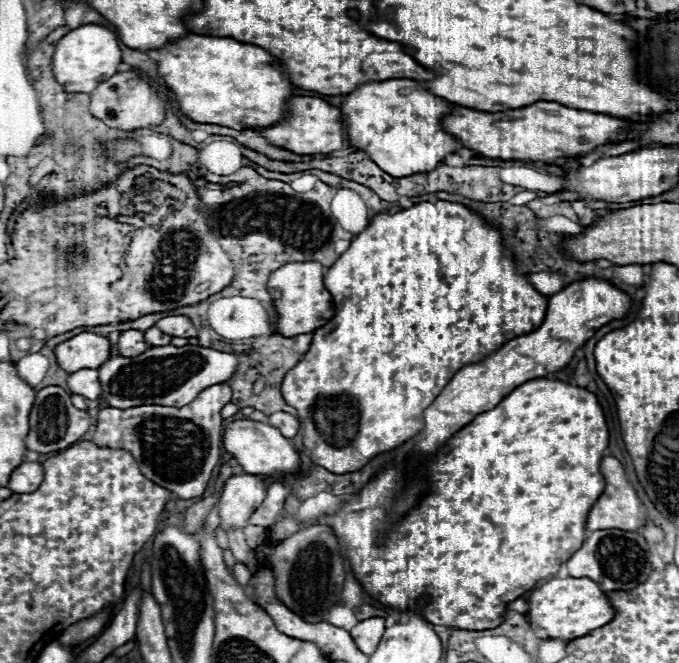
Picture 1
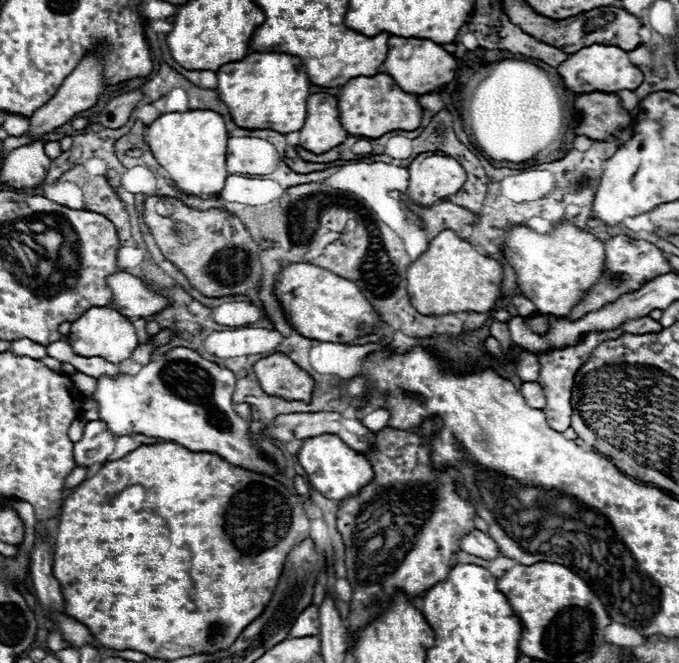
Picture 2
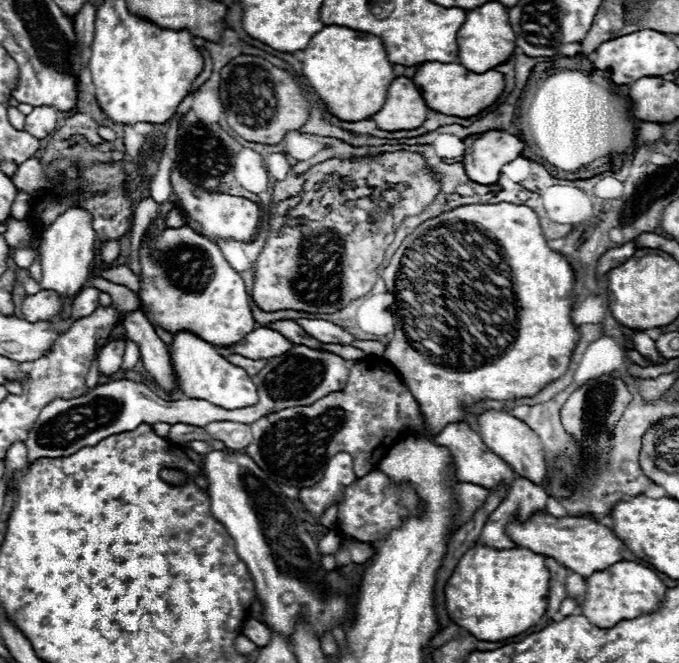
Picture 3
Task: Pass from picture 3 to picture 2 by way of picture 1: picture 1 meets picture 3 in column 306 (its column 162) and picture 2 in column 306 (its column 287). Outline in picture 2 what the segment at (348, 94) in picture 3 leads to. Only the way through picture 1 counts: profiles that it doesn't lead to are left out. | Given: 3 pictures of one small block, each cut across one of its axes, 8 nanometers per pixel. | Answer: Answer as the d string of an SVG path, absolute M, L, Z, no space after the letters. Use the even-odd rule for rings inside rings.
M252 52L240 62L224 64L216 74L216 92L230 108L234 124L240 128L274 128L276 132L288 134L298 132L304 126L306 100L312 94L312 84L298 56L278 52Z

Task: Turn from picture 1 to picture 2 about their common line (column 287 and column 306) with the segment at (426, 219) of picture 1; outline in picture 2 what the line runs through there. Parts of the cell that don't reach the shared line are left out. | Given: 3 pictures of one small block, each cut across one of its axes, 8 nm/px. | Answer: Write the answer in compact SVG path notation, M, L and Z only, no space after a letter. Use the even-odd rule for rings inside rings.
M272 354L254 364L256 378L264 392L272 396L286 396L288 400L306 400L314 388L314 380L300 370L288 356Z

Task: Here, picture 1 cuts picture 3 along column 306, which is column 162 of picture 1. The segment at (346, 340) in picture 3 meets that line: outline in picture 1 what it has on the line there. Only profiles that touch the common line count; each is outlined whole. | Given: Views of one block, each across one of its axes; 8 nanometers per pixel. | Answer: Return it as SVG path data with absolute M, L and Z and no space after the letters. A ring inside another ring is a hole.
M168 316L168 318L158 320L154 326L160 328L164 334L170 334L176 338L194 338L196 336L196 330L186 316Z

